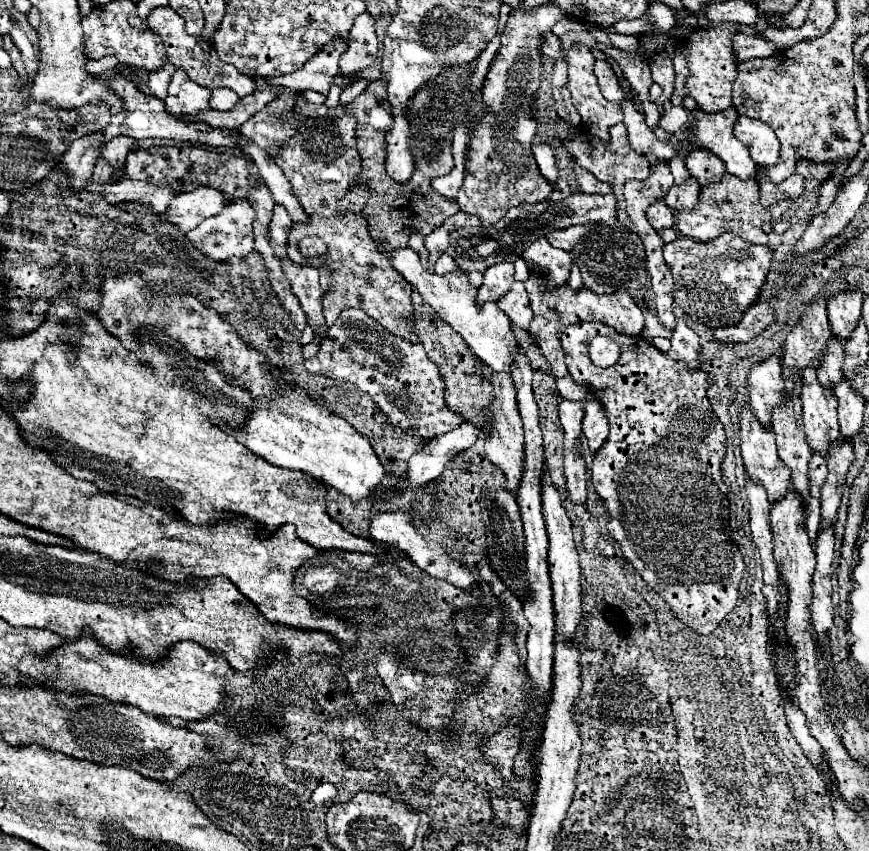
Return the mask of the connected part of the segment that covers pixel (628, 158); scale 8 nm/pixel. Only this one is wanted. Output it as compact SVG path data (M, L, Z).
M558 121L556 123L556 129L562 137L562 143L564 147L568 149L568 153L576 159L576 163L580 163L586 171L594 173L600 181L608 183L608 185L624 185L626 181L630 179L636 179L636 181L644 181L648 175L650 175L650 163L646 157L638 155L630 143L628 143L628 131L626 131L626 125L624 123L618 123L610 129L610 141L600 141L592 135L572 135L572 129L564 123L564 121Z

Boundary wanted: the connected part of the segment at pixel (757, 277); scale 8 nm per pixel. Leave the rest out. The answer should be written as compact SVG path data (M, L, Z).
M724 233L708 243L680 237L666 245L664 261L674 277L676 303L686 317L696 325L716 329L736 325L744 309L760 299L760 291L772 269L772 249L768 245L748 243L734 233Z

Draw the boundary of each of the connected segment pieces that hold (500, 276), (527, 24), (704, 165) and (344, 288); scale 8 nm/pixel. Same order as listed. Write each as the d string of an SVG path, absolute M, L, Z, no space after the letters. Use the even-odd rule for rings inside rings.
M498 263L484 273L484 283L478 291L478 305L486 301L498 301L504 297L514 283L514 265L512 263Z
M542 5L532 13L512 11L502 33L502 47L484 79L482 93L488 113L482 115L472 135L466 177L458 193L460 211L476 215L482 225L498 223L512 207L546 201L554 191L554 185L540 175L532 157L536 121L530 105L534 101L542 75L540 35L550 31L552 25L562 17L564 11L556 5Z
M708 149L690 151L690 155L686 157L686 169L700 183L700 187L710 185L712 181L720 181L720 177L724 177L726 173L724 163Z
M342 117L342 119L308 119L304 121L296 135L284 145L284 149L280 149L280 157L276 157L274 161L282 167L286 179L292 185L292 193L296 195L296 199L300 201L304 213L308 215L310 221L306 223L292 223L290 229L290 237L288 237L288 257L290 261L294 261L296 265L312 265L316 269L320 267L330 267L332 269L332 285L328 289L328 293L322 299L322 307L324 307L324 317L326 317L326 325L332 327L334 321L340 317L340 313L344 309L362 309L366 311L372 319L376 319L388 333L402 337L406 341L418 343L418 337L414 333L414 327L410 325L414 321L414 307L412 307L412 285L408 285L408 281L396 273L396 269L392 269L392 263L388 261L388 253L380 253L376 251L376 243L372 241L372 237L368 235L368 223L364 221L362 213L348 213L348 215L340 215L336 211L336 203L340 197L344 197L350 191L350 183L358 177L360 173L360 155L356 151L356 119L354 117ZM316 235L320 237L326 247L328 253L324 257L314 257L314 259L306 259L300 255L298 251L298 241L302 237L310 237Z

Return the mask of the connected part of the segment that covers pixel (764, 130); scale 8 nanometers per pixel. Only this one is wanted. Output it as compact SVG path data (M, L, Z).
M738 117L734 125L734 135L746 145L750 157L756 165L776 165L780 155L780 141L768 125L756 119Z

